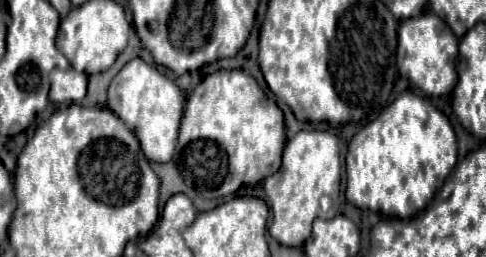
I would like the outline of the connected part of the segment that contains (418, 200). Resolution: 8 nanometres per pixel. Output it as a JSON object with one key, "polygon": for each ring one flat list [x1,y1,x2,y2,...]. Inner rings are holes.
{"polygon":[[405,91,387,109,383,109,375,121,367,123,351,139,349,153,345,159,347,167,345,197,355,207,365,207,377,213,407,219,427,207,433,195,443,187,443,181,453,171,455,163,457,163,457,141,449,119,441,111,437,111,427,99,417,97,411,91]]}

